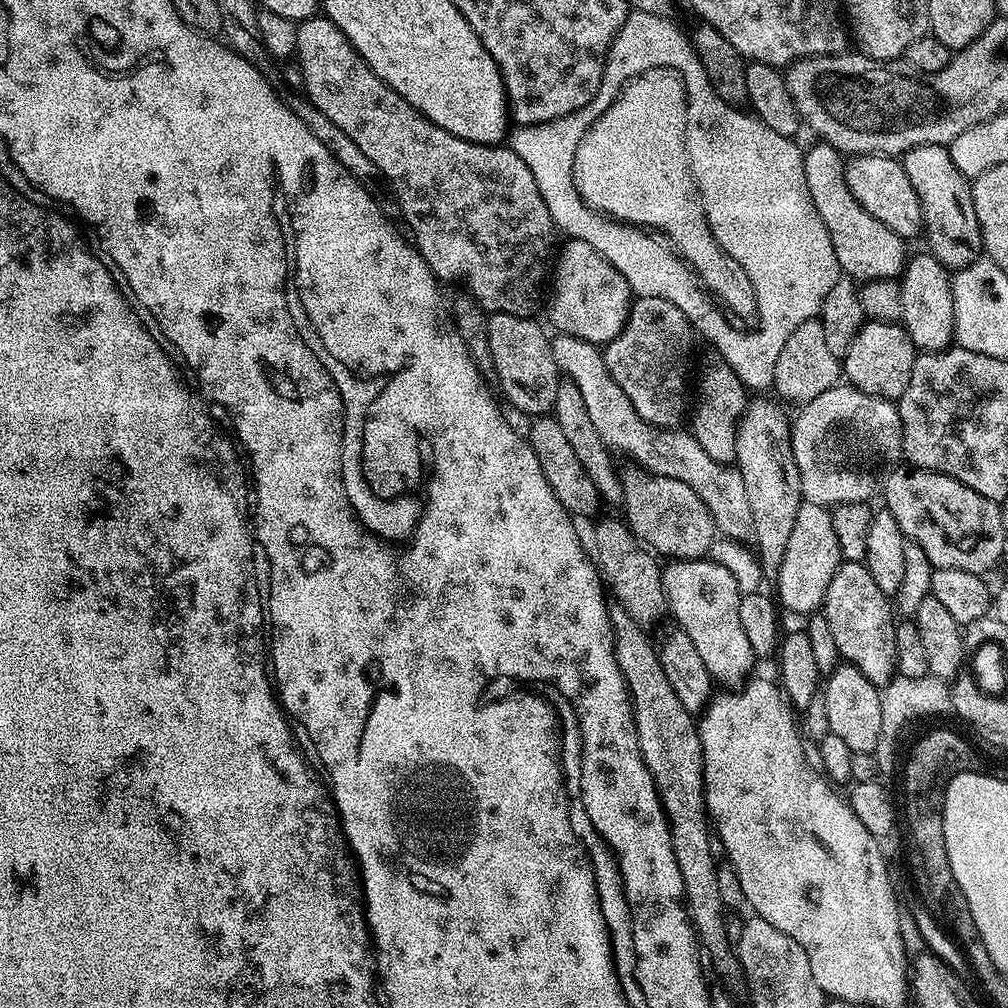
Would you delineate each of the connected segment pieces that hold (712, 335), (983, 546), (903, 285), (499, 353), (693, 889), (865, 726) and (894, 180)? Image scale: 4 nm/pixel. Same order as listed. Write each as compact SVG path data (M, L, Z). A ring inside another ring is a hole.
M629 11L624 24L618 30L618 34L612 39L612 46L608 50L608 58L604 62L604 73L602 74L602 82L598 86L598 94L594 94L594 98L590 102L586 102L586 106L574 110L574 114L566 114L562 118L551 120L550 122L517 127L511 133L510 147L512 151L518 154L518 158L522 158L522 162L526 162L526 166L530 166L530 174L534 174L534 182L538 182L538 190L542 190L542 198L546 202L546 210L550 210L550 218L556 223L557 229L565 237L581 240L590 246L594 246L594 250L598 250L598 254L602 254L602 258L606 258L606 262L610 262L610 266L614 266L614 270L618 270L618 274L622 274L622 278L626 278L626 282L632 287L633 293L637 297L653 296L654 298L666 298L666 302L674 302L674 306L678 306L678 310L682 310L682 314L686 314L686 318L692 323L693 329L699 335L701 332L702 335L712 342L719 353L717 354L719 359L728 364L730 370L734 372L745 389L766 388L768 390L772 388L774 366L778 362L778 354L782 354L782 346L786 346L786 341L790 338L790 334L794 334L794 330L798 330L798 326L802 326L802 322L819 317L822 310L822 302L826 302L826 294L830 294L830 290L834 287L834 282L841 280L842 273L838 266L838 258L834 258L834 246L830 242L830 234L826 230L826 222L822 222L822 218L818 218L818 210L814 210L814 202L810 198L810 190L806 184L804 152L802 148L795 144L797 141L793 137L778 134L776 131L770 130L770 126L766 126L747 111L727 104L714 90L714 86L710 82L710 78L706 74L706 70L702 66L696 50L692 46L691 39L689 39L685 32L683 34L678 25L671 24L672 22L667 16L655 16L645 12Z
M903 467L889 474L884 484L883 503L890 514L894 514L905 537L926 552L933 569L953 568L988 574L1004 552L1006 530L1002 526L1000 504L982 498L982 494L946 474Z
M931 254L923 255L913 255L904 265L900 280L902 323L920 352L942 352L953 343L956 335L952 276Z
M494 312L489 315L488 329L490 330L490 358L494 358L494 370L496 371L495 383L500 384L500 388L504 391L504 396L517 408L520 412L525 412L528 418L535 418L537 416L549 415L556 407L556 399L558 398L558 386L562 379L560 367L556 365L556 359L552 353L552 342L549 333L544 333L544 328L540 324L535 324L532 318L528 316L515 316L514 314L506 314L505 312Z
M620 603L609 607L608 617L612 623L614 658L618 662L618 670L622 670L622 678L632 700L632 717L642 758L654 778L664 817L668 819L672 849L682 874L692 927L696 930L707 961L709 958L717 974L728 980L730 987L736 988L739 984L741 987L744 970L740 967L734 941L728 937L726 909L722 894L718 894L718 860L712 854L714 836L710 831L710 817L704 801L704 747L697 721L693 713L682 706L678 694L674 694L674 686L670 686L666 679L657 649L648 641L648 632L636 624Z
M841 662L823 681L822 695L826 702L828 730L844 739L852 753L875 753L883 737L881 689L875 688L870 678L862 674L862 670L850 663Z
M856 154L845 163L844 172L847 174L847 185L850 192L882 226L890 226L894 234L911 238L920 236L924 227L918 194L914 194L914 186L910 186L910 178L906 174L903 163L895 156L881 156L879 154Z

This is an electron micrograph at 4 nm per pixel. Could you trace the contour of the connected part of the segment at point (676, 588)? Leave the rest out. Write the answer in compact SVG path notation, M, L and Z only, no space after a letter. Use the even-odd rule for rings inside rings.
M676 558L669 564L672 565L663 569L663 584L670 616L672 614L680 623L677 625L688 635L690 642L694 642L694 650L698 650L702 662L706 662L706 670L713 681L717 685L724 684L720 686L736 686L747 681L753 675L752 667L758 664L758 657L746 633L742 631L742 621L738 618L742 593L738 582L734 582L734 574L711 558Z

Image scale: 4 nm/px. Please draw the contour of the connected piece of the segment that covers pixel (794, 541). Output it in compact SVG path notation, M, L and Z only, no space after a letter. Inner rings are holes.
M804 500L794 520L794 530L791 531L790 542L787 543L786 554L783 555L781 569L774 583L779 607L803 614L815 613L823 605L830 582L841 563L838 534L834 534L831 511Z

